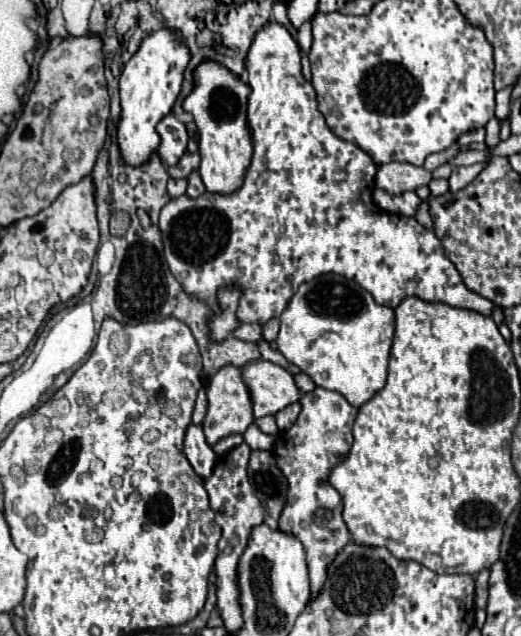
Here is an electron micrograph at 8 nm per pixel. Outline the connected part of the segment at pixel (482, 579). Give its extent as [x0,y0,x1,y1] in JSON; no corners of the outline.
[476,570,488,608]

